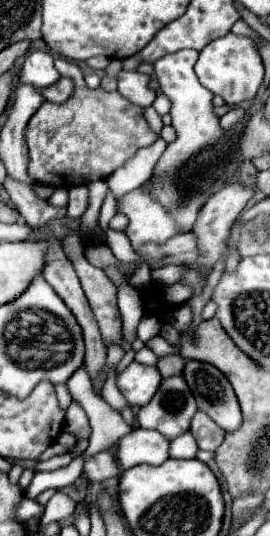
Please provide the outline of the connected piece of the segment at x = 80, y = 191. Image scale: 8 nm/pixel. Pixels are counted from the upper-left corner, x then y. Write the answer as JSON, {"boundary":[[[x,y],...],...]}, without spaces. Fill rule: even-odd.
{"boundary":[[[77,186],[69,190],[69,206],[67,206],[67,218],[79,218],[89,206],[89,190],[85,186]]]}

